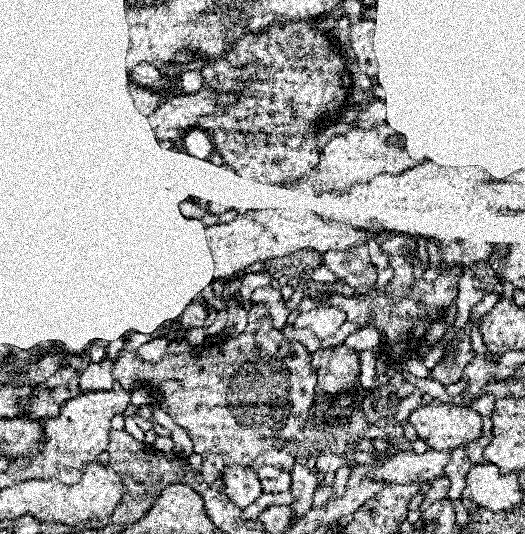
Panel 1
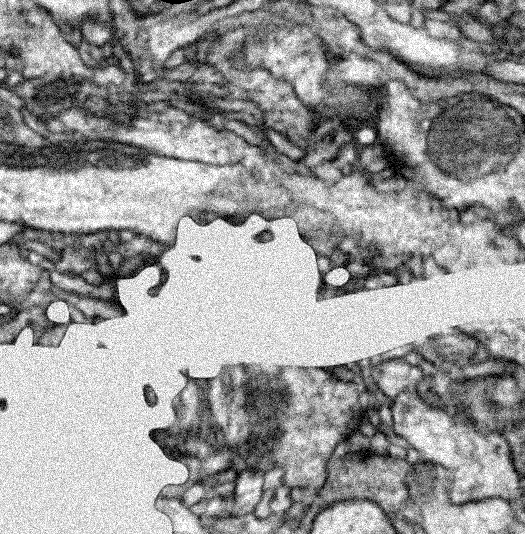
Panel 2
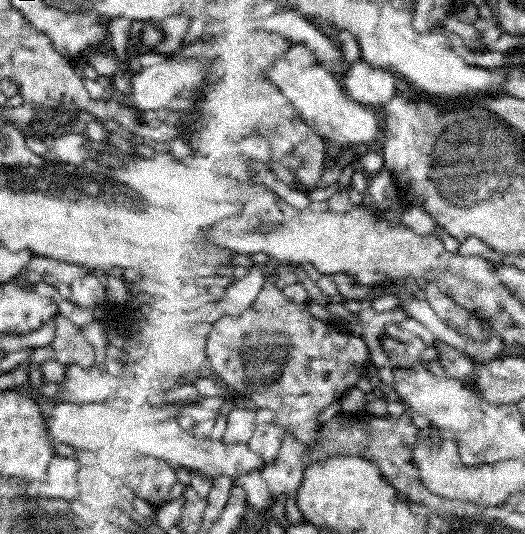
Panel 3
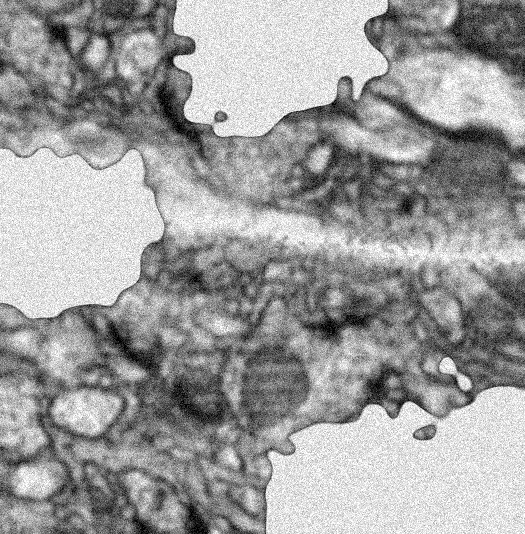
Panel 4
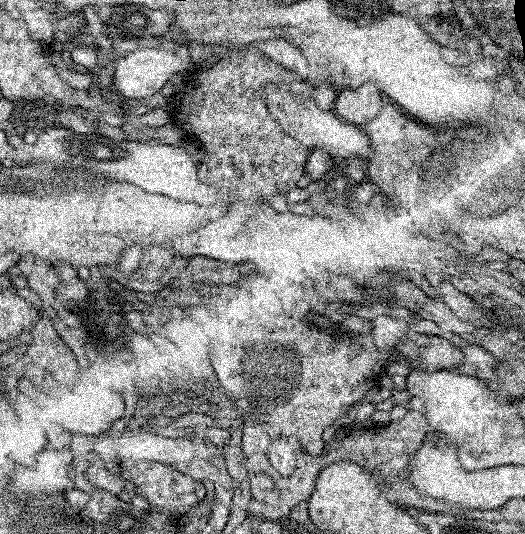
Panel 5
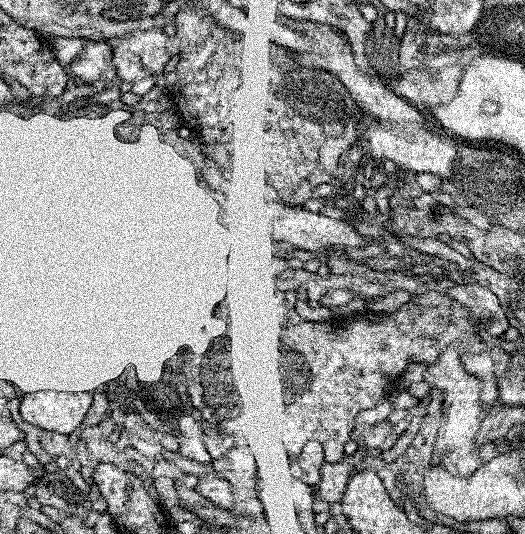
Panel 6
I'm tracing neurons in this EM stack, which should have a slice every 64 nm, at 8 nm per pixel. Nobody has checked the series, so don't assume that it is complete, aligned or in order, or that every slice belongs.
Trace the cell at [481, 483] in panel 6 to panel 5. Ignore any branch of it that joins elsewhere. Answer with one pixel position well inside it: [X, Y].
[436, 468]

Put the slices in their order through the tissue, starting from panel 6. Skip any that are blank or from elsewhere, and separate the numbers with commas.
6, 4, 1, 5, 3, 2

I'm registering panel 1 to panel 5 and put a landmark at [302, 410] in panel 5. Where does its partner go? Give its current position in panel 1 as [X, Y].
[224, 432]

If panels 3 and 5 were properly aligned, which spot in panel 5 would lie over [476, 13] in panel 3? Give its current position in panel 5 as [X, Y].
[459, 23]

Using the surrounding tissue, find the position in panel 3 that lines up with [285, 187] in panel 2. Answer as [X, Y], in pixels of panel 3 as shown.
[295, 221]

